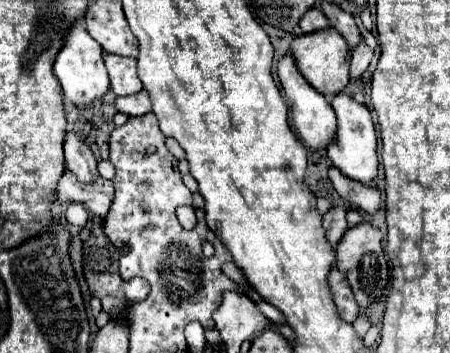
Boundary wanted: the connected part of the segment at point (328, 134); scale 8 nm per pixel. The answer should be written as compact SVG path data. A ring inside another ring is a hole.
M286 53L278 61L278 71L276 73L280 77L280 85L282 85L284 95L288 97L292 117L294 117L294 129L296 129L300 141L314 151L324 151L326 145L334 139L334 133L336 133L336 115L334 115L334 109L330 107L328 99L324 95L318 95L318 91L314 91L308 83L304 83L304 77L298 71L292 53Z

